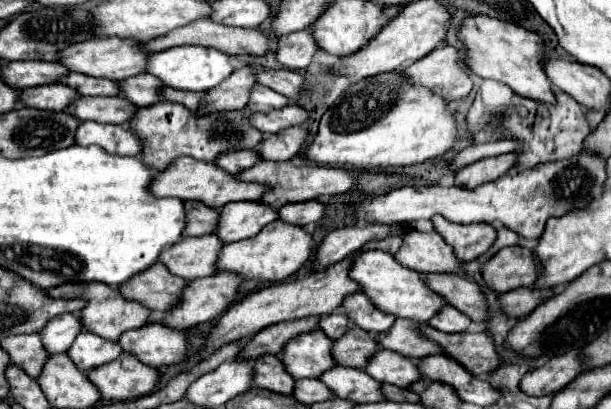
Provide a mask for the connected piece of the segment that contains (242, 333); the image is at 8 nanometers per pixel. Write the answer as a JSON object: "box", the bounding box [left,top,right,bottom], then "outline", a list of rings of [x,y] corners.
{"box":[205,257,359,349],"outline":[[[351,257],[327,267],[327,269],[319,269],[309,273],[303,279],[293,279],[287,283],[277,283],[253,293],[247,293],[241,301],[233,303],[223,315],[221,319],[215,323],[215,327],[209,331],[207,335],[207,343],[205,347],[211,349],[219,349],[227,343],[235,343],[235,341],[247,341],[253,335],[257,335],[261,329],[275,325],[275,323],[283,323],[283,321],[295,321],[295,319],[303,319],[303,317],[323,317],[333,313],[331,309],[337,309],[343,303],[343,297],[347,297],[349,293],[359,291],[359,285],[355,285],[349,279],[349,267],[351,267]]]}

